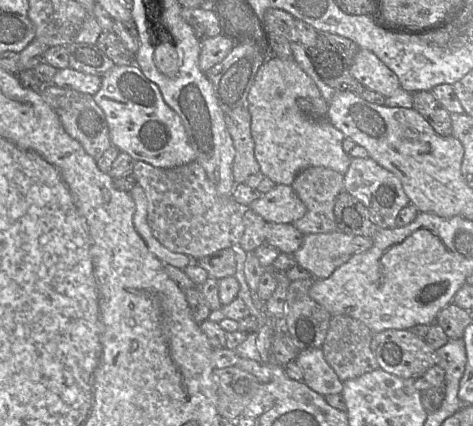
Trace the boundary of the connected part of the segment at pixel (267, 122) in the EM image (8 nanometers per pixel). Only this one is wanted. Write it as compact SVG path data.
M270 55L260 66L247 98L251 134L260 172L275 184L291 185L302 170L322 166L345 175L351 157L342 148L345 135L327 118L313 119L298 107L300 98L318 98L321 92L312 78L294 59Z

